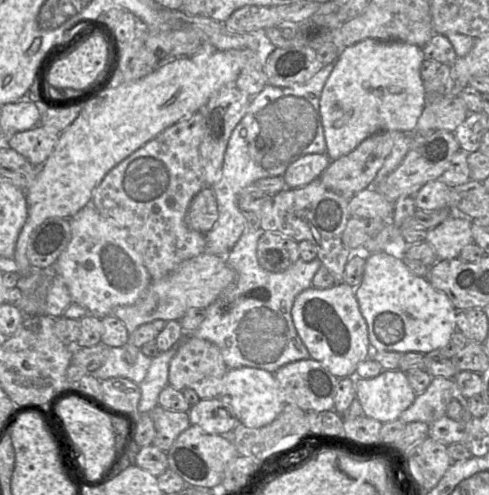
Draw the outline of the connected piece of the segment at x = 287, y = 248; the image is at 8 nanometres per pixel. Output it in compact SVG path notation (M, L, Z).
M264 232L257 243L257 259L270 272L282 272L299 260L298 242L277 232Z

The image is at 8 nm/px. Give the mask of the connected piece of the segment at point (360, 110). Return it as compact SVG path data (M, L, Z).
M365 39L341 50L319 101L325 154L331 161L349 154L366 138L380 131L409 134L416 130L427 105L420 75L424 60L421 47L401 41Z

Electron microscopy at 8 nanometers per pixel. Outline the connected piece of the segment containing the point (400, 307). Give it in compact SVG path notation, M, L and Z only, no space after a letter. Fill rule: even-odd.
M385 251L366 254L363 280L355 288L355 295L362 316L368 327L368 338L372 348L378 351L393 351L400 354L410 352L424 355L447 346L457 331L457 310L449 298L436 290L425 277L412 273L405 262Z

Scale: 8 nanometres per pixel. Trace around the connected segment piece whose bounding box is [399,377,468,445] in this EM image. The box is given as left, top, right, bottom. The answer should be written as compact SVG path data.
M433 377L427 390L417 395L413 404L399 417L405 424L424 422L429 427L429 437L446 445L463 443L465 422L447 415L452 400L468 405L454 378Z

